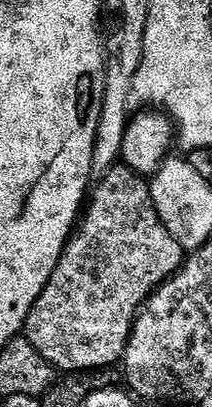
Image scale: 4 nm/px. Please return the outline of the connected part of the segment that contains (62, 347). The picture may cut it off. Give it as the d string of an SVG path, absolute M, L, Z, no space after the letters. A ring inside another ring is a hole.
M124 163L113 165L111 171L103 174L92 186L79 228L65 245L47 287L43 287L25 320L24 337L54 369L79 373L82 369L116 366L125 354L129 332L133 330L133 321L142 305L164 281L181 270L186 250L159 219L149 186L150 182L142 174Z

